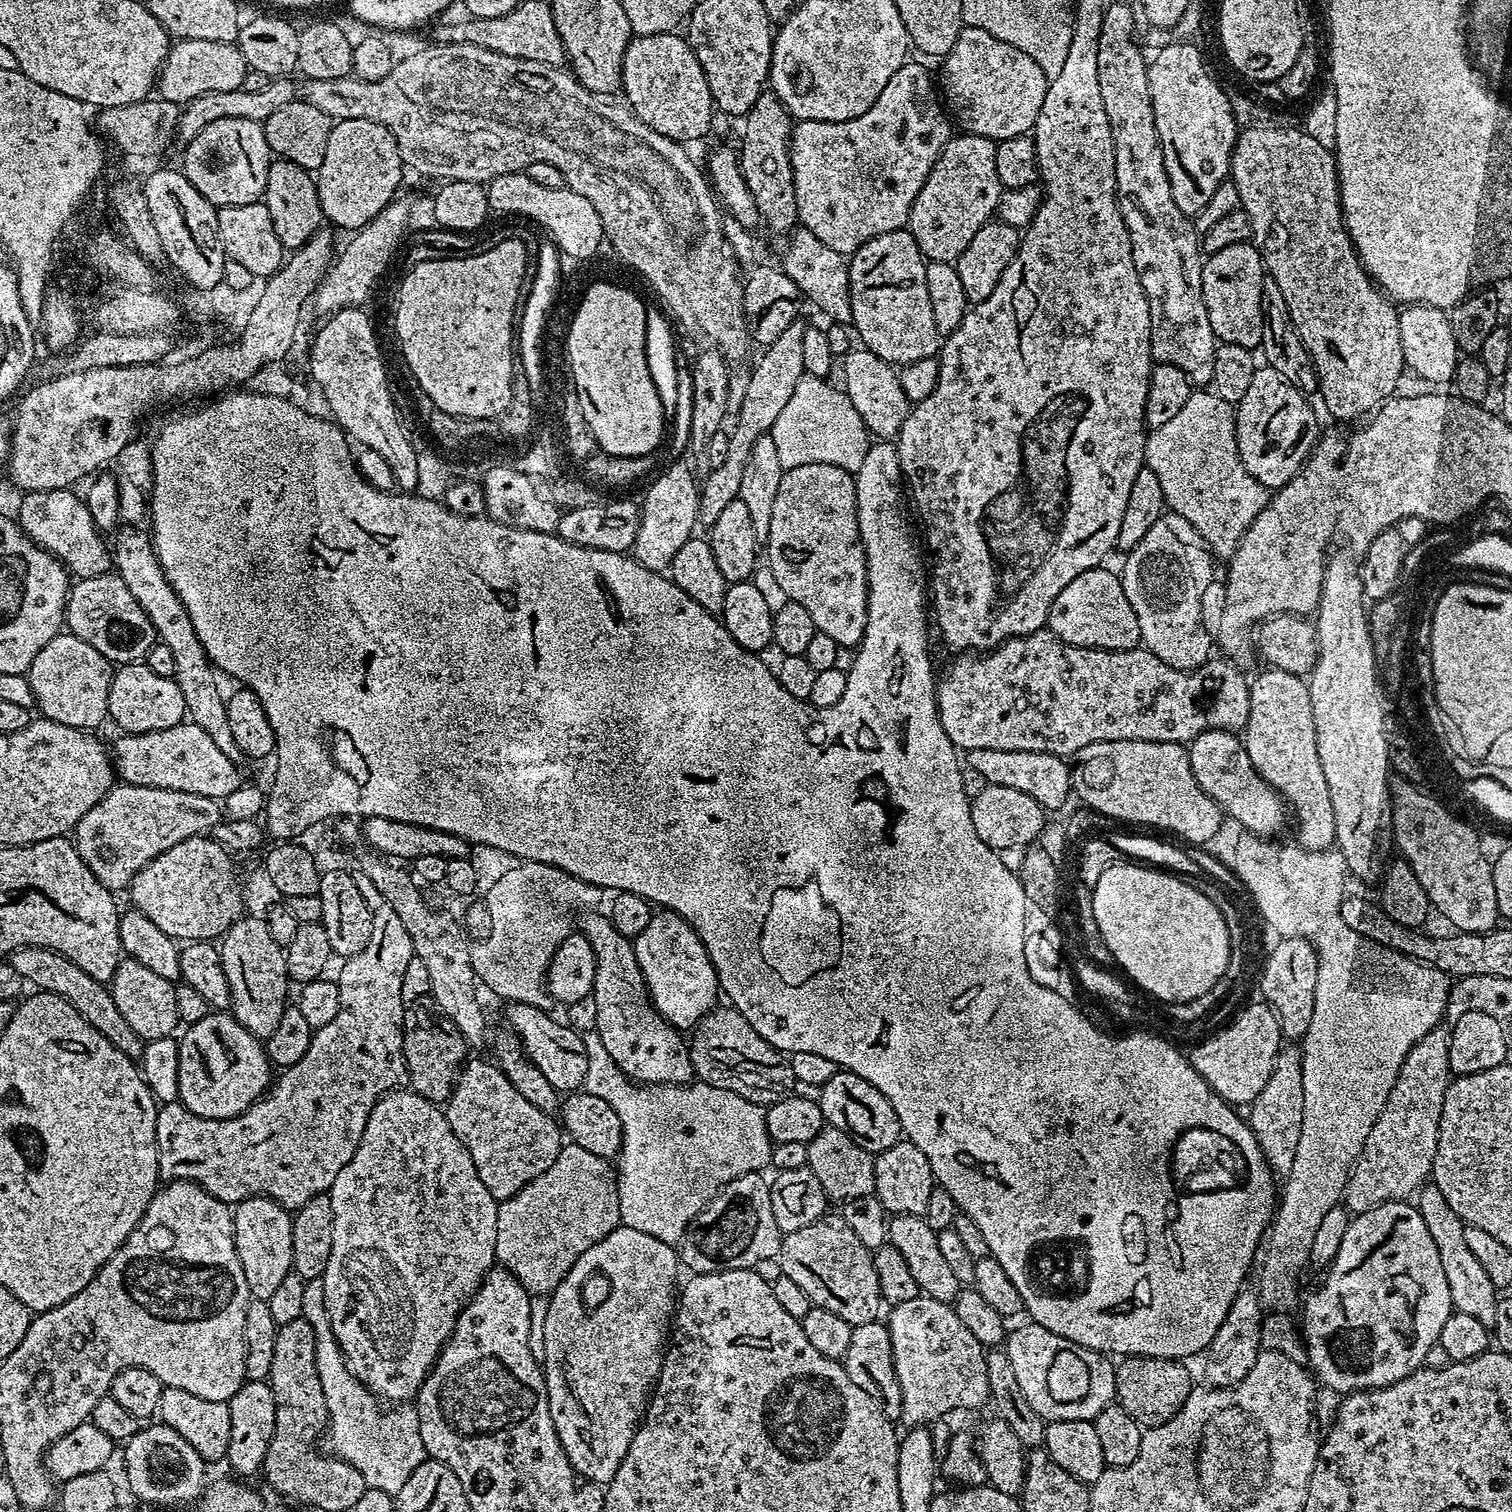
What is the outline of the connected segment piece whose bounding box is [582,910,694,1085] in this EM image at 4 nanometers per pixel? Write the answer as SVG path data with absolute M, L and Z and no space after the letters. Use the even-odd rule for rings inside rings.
M588 910L583 916L582 931L590 946L594 946L596 958L590 1004L596 1007L594 1031L602 1038L602 1046L606 1046L610 1058L618 1062L618 1070L622 1070L629 1080L642 1085L687 1085L694 1076L688 1053L689 1041L685 1037L683 1040L681 1029L668 1024L652 1005L646 978L642 978L642 966L638 966L634 954L633 941L618 934L607 915L599 916L596 910Z

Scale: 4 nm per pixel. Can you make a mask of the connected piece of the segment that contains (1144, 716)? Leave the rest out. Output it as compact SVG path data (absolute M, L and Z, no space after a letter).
M1041 630L1029 636L1007 640L991 654L960 654L953 664L939 673L936 681L936 705L940 711L942 730L946 730L946 738L960 750L1022 750L1023 752L1045 752L1065 758L1075 757L1082 746L1090 746L1094 742L1118 742L1119 740L1141 740L1142 742L1174 742L1189 745L1198 734L1206 730L1239 731L1249 718L1248 678L1232 664L1229 659L1216 660L1209 658L1201 668L1183 672L1174 666L1166 666L1162 658L1158 658L1148 648L1137 646L1130 650L1102 650L1101 648L1079 648L1073 644L1062 642L1053 632Z

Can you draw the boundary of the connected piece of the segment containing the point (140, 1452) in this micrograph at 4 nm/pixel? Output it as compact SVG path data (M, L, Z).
M152 1422L141 1427L125 1441L124 1468L131 1492L140 1500L160 1506L174 1506L199 1499L206 1484L204 1468L206 1462L190 1442L166 1426L163 1422Z

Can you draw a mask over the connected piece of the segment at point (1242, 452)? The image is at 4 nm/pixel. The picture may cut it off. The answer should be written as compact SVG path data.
M1257 367L1250 387L1236 409L1236 441L1242 466L1263 488L1275 490L1286 486L1308 461L1318 439L1316 412L1307 395L1295 388L1278 370Z

